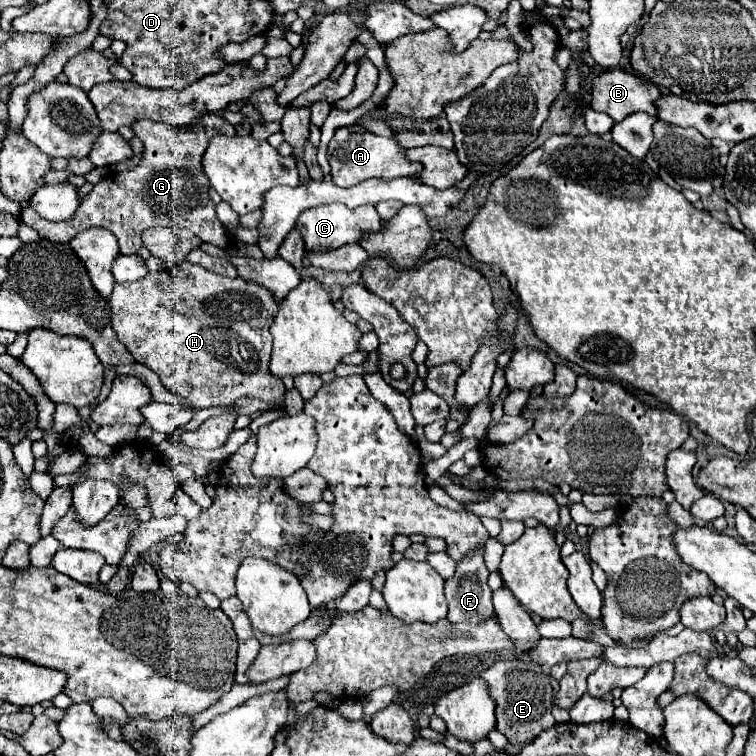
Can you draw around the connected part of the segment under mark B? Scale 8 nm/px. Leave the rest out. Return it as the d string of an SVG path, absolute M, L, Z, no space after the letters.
M609 70L603 72L593 80L593 98L591 98L591 108L597 112L609 114L615 122L621 122L625 116L633 112L647 112L651 116L657 116L657 106L655 102L661 98L661 88L647 82L647 78L639 74L631 74L625 70Z

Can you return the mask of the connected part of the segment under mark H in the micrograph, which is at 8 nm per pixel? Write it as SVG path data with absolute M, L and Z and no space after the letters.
M185 260L173 268L149 272L139 282L115 284L109 304L111 326L119 342L127 346L139 364L151 368L173 394L187 398L191 408L223 408L239 398L259 398L267 404L283 406L287 392L283 380L269 374L269 326L279 310L279 302L269 288L241 278L227 278Z

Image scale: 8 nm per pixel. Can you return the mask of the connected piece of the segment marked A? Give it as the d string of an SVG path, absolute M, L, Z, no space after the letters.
M357 126L335 130L335 136L329 142L329 164L331 164L331 182L335 186L353 186L369 178L391 182L401 176L413 176L417 174L417 170L421 170L417 162L409 162L405 158L405 150L401 150L393 138L375 136L365 128Z

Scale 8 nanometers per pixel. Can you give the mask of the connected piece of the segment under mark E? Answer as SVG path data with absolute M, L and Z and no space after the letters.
M523 660L495 662L491 668L487 668L481 674L481 678L489 684L491 696L497 702L497 710L495 710L497 730L503 732L511 744L525 746L555 724L555 718L551 714L553 688L549 684L547 672L539 664L523 662Z

